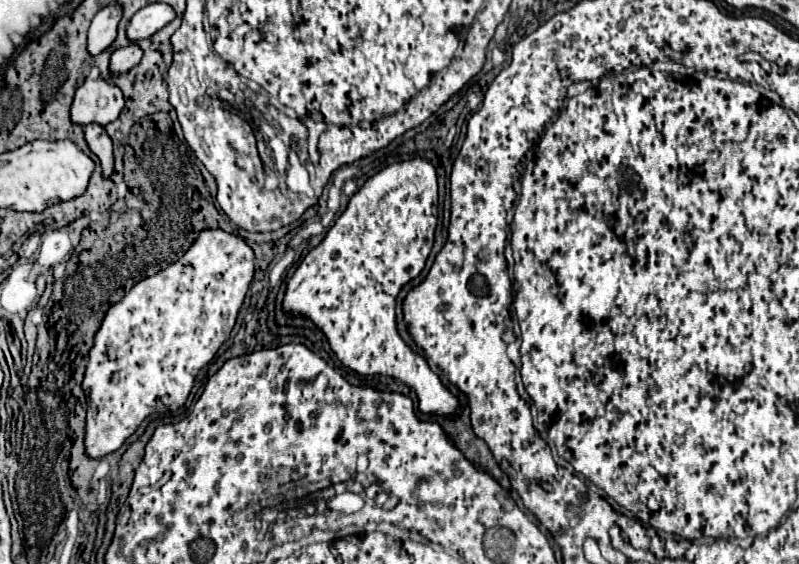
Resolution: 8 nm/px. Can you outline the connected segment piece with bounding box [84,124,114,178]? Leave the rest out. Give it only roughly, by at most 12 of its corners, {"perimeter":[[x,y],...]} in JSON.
{"perimeter":[[98,124],[84,126],[86,144],[102,164],[102,176],[114,172],[112,140]]}

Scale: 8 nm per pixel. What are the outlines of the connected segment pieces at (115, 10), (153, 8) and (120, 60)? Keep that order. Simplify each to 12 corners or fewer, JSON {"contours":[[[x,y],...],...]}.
{"contours":[[[108,4],[88,30],[88,52],[98,56],[116,40],[122,8]],[[148,4],[128,22],[130,42],[146,40],[174,20],[168,4]],[[136,44],[118,48],[110,58],[110,74],[130,72],[142,58]]]}

